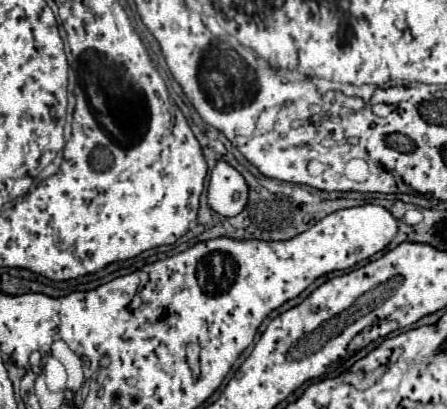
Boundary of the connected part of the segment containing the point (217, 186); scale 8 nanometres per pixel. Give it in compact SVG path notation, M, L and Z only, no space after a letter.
M218 160L210 174L208 204L222 216L236 216L242 212L248 200L248 186L238 170L224 160Z

